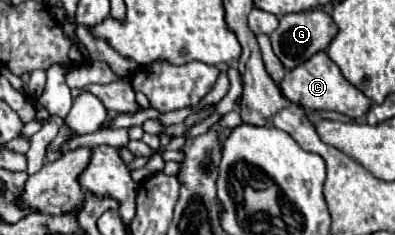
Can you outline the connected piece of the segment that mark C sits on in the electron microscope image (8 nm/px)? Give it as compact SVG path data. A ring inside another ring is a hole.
M324 51L316 53L308 61L300 63L296 69L290 69L280 83L280 89L288 101L292 101L304 109L338 111L338 113L344 113L352 119L362 117L370 107L370 99L342 77L340 69L330 61L330 57Z

